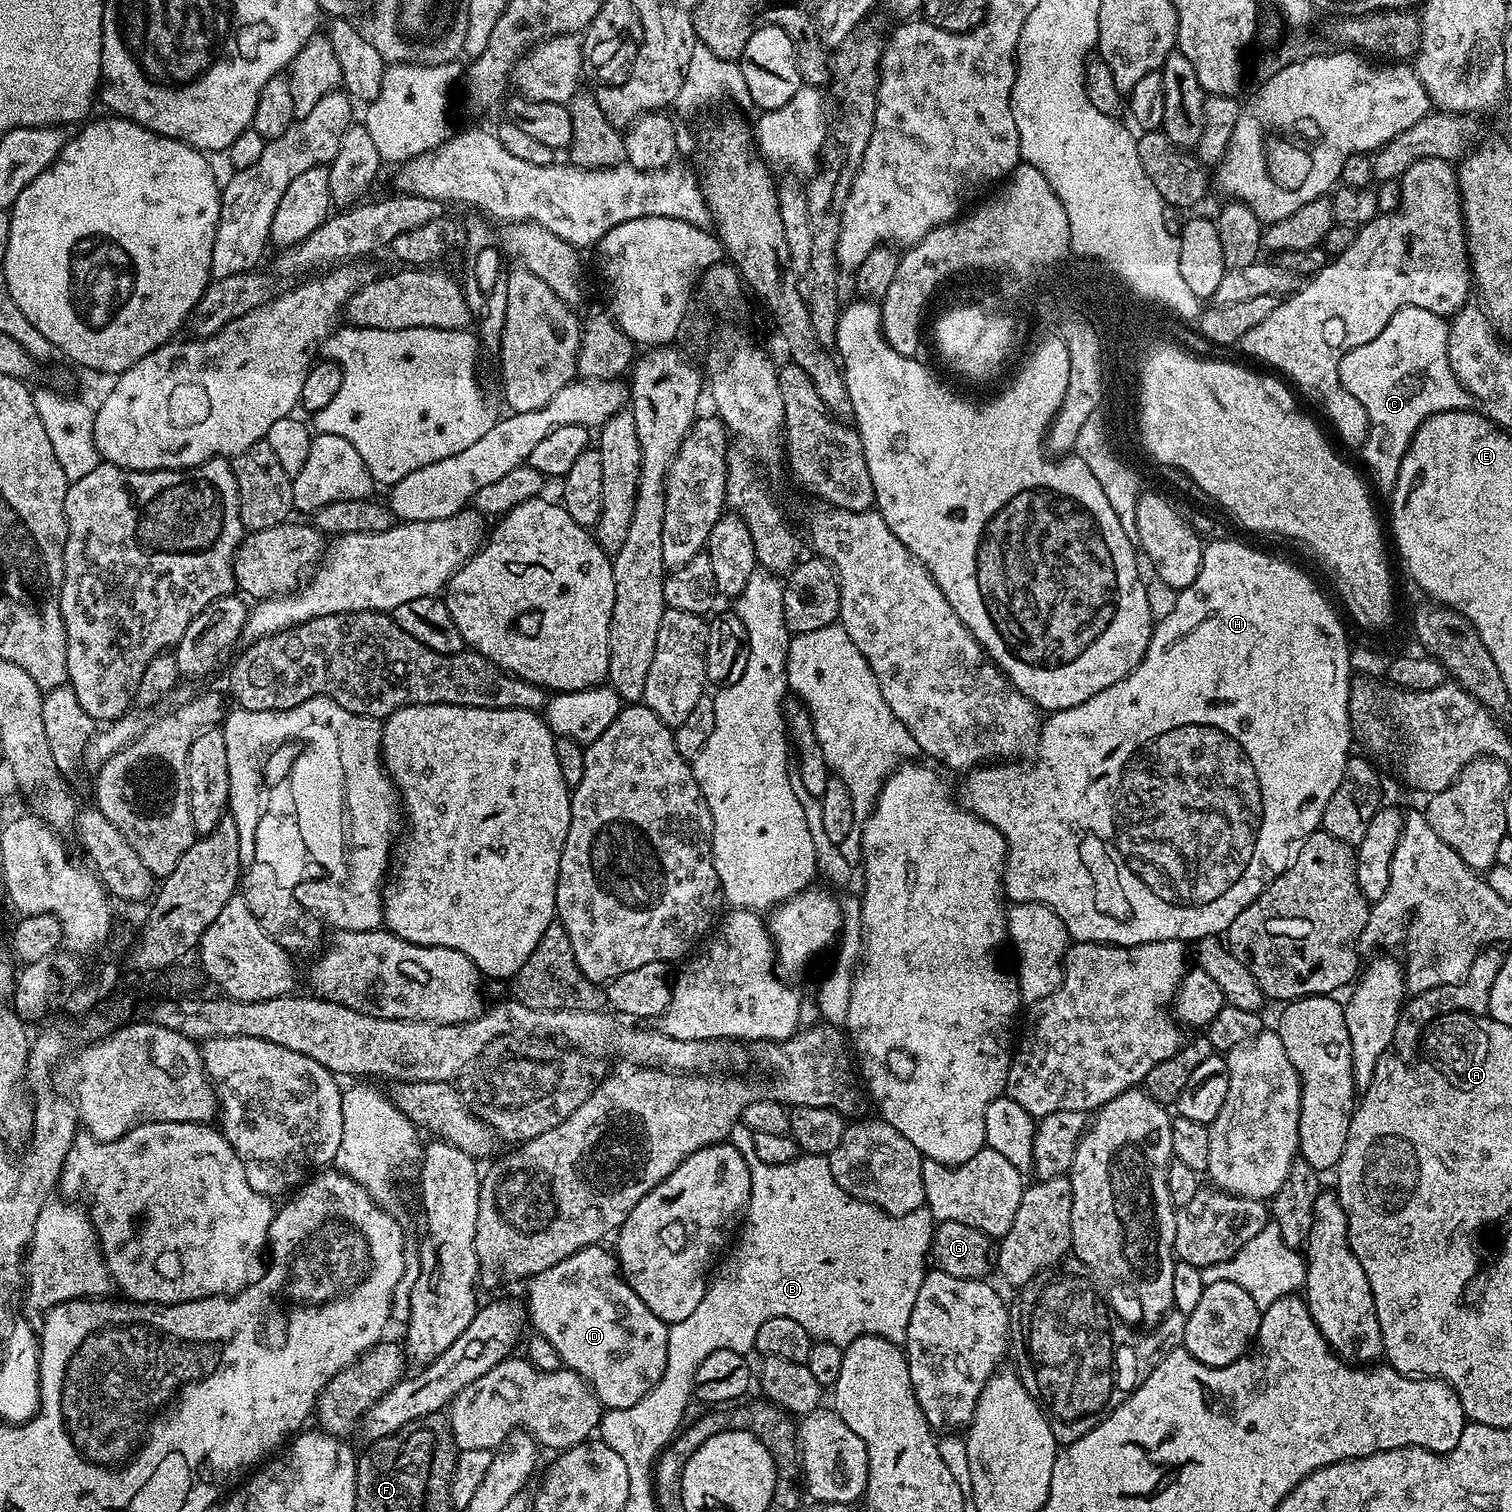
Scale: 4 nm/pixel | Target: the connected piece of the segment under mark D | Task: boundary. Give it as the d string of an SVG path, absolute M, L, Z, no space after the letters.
M600 1244L584 1247L531 1277L526 1312L535 1333L552 1344L565 1367L579 1373L591 1385L605 1409L626 1409L628 1404L612 1406L612 1384L616 1384L616 1376L624 1372L624 1368L620 1368L620 1364L624 1364L624 1356L620 1356L620 1352L624 1352L624 1304L628 1304L628 1300L636 1300L638 1294L620 1275L619 1261L615 1255L603 1248Z

